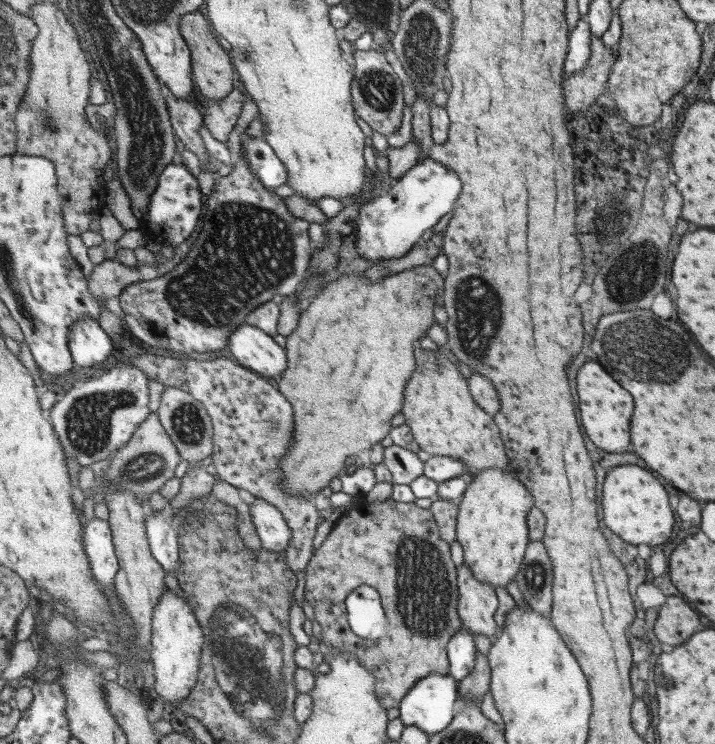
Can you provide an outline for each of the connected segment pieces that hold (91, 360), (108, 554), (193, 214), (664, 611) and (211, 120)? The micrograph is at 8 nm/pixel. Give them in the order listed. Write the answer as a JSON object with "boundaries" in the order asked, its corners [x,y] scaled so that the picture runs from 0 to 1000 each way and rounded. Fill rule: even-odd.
{"boundaries":[[[[130,426],[113,429],[102,438],[95,464],[101,469],[103,489],[109,492],[147,487],[161,468],[155,450]]],[[[131,696],[119,704],[117,734],[141,790],[161,789],[162,774],[168,767],[168,750],[162,745],[152,699]]],[[[242,218],[231,226],[217,261],[213,263],[207,293],[194,306],[204,312],[207,324],[214,323],[217,327],[227,328],[236,325],[243,335],[270,315],[270,306],[278,301],[281,280],[284,280],[283,253],[276,241],[271,234],[267,234],[262,222],[245,223]]],[[[936,801],[922,817],[913,849],[922,863],[947,868],[958,863],[975,847],[975,841],[975,825],[964,817],[964,812],[947,801]]],[[[329,117],[317,132],[301,134],[290,142],[284,168],[291,169],[290,175],[298,180],[298,185],[315,192],[320,188],[320,180],[331,169],[345,130],[345,126]]]]}

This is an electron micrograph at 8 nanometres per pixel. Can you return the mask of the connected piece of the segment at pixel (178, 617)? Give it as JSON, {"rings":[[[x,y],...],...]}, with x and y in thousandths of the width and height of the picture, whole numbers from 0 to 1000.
{"rings":[[[235,790],[215,823],[213,841],[214,868],[210,874],[210,884],[218,913],[215,925],[228,941],[248,948],[269,933],[270,923],[278,914],[288,852],[281,845],[269,812],[264,808],[259,809],[253,801],[248,801]]]}

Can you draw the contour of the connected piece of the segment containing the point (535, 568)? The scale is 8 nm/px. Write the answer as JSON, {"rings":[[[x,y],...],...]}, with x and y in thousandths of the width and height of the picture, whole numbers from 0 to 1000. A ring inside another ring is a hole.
{"rings":[[[759,727],[743,728],[738,733],[734,754],[720,781],[737,812],[743,813],[755,825],[769,828],[775,813],[775,758]]]}

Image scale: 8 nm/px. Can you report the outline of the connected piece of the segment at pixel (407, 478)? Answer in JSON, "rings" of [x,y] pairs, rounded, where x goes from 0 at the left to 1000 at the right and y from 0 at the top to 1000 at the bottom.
{"rings":[[[550,597],[540,602],[537,622],[548,633],[550,651],[575,652],[578,647],[593,640],[594,622],[582,608]]]}

